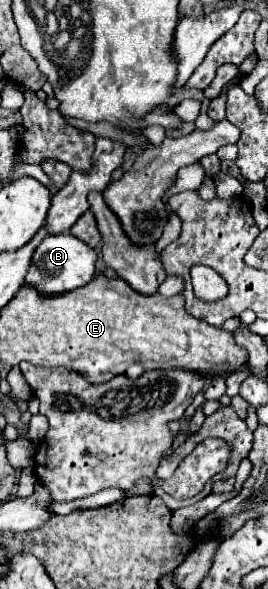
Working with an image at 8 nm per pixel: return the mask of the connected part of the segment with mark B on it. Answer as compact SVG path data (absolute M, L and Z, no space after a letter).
M73 234L47 236L35 250L29 272L25 276L25 284L35 286L41 294L59 294L85 286L95 276L95 260L97 252L89 248L85 242L79 242Z

